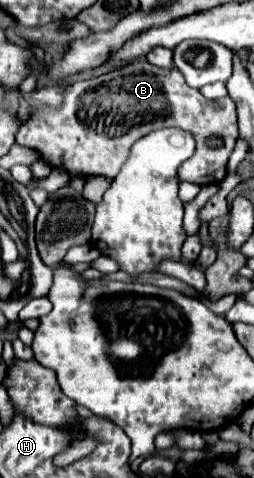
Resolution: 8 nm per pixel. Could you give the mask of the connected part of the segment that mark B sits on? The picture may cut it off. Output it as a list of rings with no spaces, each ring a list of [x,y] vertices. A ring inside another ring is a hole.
[[[146,58],[132,60],[108,74],[88,80],[72,80],[64,88],[64,102],[58,108],[40,106],[32,112],[30,120],[20,126],[16,142],[28,146],[50,162],[54,168],[70,174],[100,174],[114,178],[130,156],[136,140],[160,128],[182,128],[196,140],[196,152],[178,168],[178,178],[208,186],[220,184],[226,176],[226,164],[238,140],[236,106],[230,96],[208,100],[200,90],[192,90],[180,70],[152,66]],[[222,136],[226,144],[208,148],[206,138]]]

